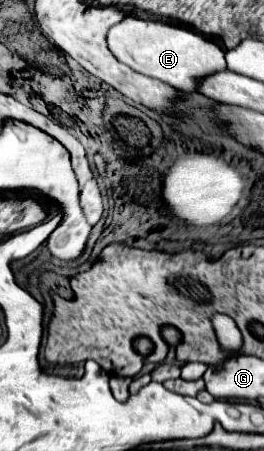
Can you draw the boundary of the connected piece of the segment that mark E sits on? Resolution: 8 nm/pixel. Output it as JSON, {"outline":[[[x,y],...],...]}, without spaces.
{"outline":[[[127,16],[123,22],[115,24],[107,34],[107,46],[119,62],[133,62],[133,70],[145,76],[157,78],[187,96],[195,94],[197,76],[207,76],[217,70],[225,70],[223,50],[203,34],[195,34],[187,28],[173,26],[169,22],[139,20]]]}

